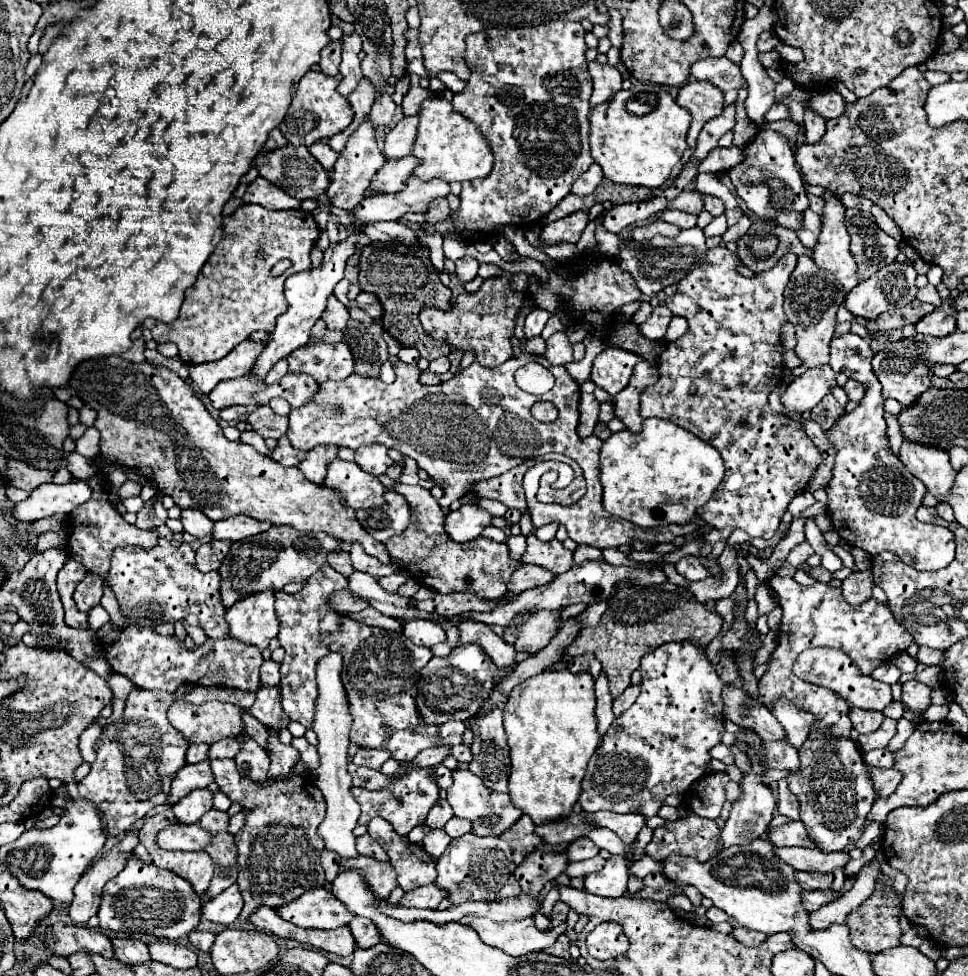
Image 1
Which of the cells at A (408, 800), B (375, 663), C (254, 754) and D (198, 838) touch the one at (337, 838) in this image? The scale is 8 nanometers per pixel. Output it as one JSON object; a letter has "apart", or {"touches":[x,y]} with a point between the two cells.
{"A":{"touches":[357,803]},"B":{"touches":[343,689]},"C":"apart","D":"apart"}

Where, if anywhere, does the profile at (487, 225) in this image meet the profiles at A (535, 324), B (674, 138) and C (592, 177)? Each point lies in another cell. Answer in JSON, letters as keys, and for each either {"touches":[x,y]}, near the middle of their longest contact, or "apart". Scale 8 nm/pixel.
{"A":"apart","B":{"touches":[588,136]},"C":{"touches":[581,173]}}

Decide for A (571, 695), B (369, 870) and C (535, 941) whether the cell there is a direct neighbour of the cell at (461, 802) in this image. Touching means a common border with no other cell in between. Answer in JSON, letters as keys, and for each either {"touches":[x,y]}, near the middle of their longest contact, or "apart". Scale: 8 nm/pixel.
{"A":{"touches":[514,805]},"B":"apart","C":"apart"}

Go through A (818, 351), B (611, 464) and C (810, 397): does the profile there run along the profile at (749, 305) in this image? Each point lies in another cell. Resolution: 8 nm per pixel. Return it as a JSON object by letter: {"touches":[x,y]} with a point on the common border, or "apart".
{"A":{"touches":[785,288]},"B":{"touches":[705,443]},"C":{"touches":[784,415]}}

